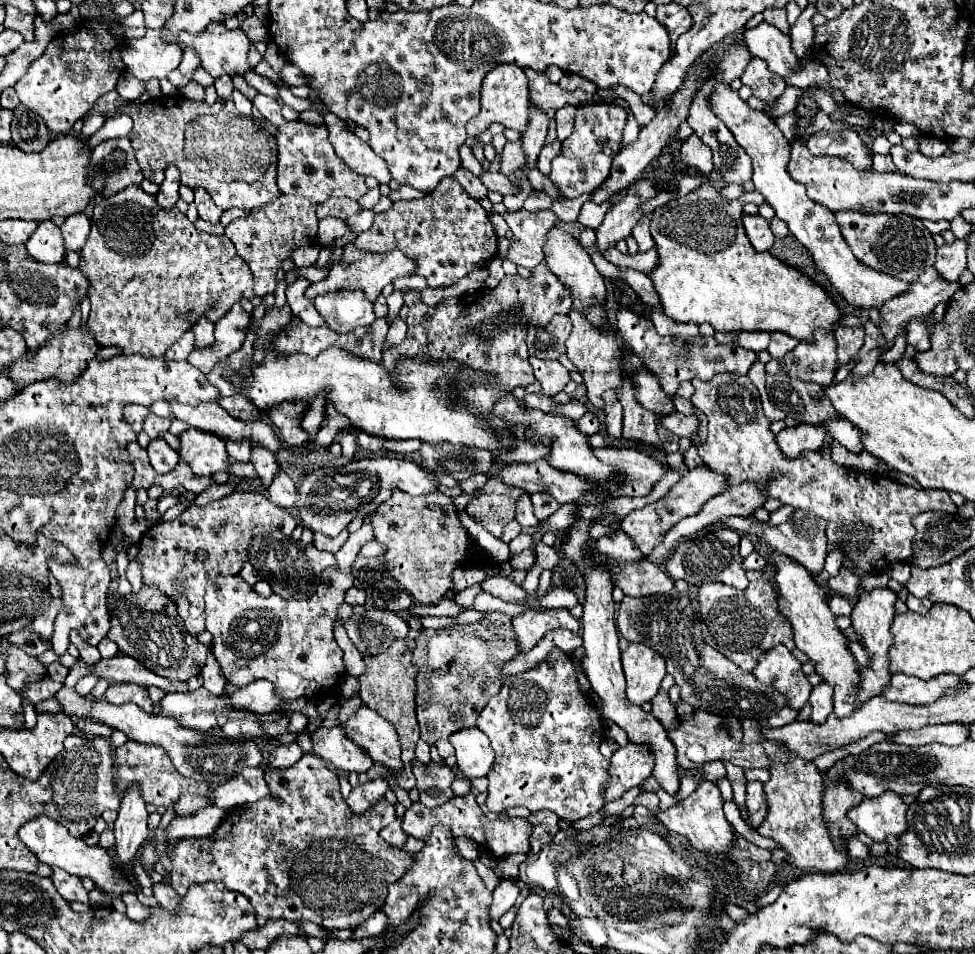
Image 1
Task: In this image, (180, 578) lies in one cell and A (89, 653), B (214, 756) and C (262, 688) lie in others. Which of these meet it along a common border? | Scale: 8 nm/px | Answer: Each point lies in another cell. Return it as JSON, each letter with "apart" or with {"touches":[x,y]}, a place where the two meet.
{"A":"apart","B":"apart","C":"apart"}

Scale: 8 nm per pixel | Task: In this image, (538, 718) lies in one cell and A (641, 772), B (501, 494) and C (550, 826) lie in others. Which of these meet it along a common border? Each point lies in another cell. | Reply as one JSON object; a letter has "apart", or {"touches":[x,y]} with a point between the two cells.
{"A":{"touches":[609,782]},"B":"apart","C":{"touches":[548,810]}}

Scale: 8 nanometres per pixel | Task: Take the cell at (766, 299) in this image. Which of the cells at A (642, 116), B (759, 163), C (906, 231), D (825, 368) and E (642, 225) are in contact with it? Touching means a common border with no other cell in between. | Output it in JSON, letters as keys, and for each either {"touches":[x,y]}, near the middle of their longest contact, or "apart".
{"A":"apart","B":{"touches":[761,194]},"C":"apart","D":{"touches":[814,331]},"E":{"touches":[650,232]}}

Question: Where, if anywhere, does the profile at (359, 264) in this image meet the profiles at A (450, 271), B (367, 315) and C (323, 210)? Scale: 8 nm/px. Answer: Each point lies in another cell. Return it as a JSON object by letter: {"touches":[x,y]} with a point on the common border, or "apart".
{"A":{"touches":[389,250]},"B":{"touches":[345,287]},"C":"apart"}

